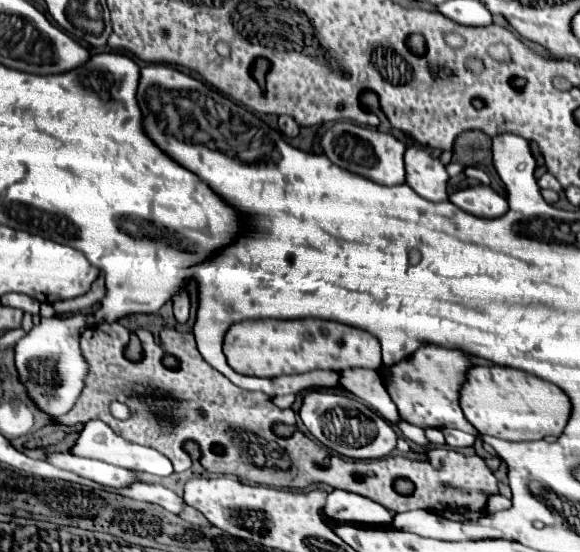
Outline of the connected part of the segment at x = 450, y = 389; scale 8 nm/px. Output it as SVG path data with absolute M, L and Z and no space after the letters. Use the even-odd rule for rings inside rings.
M423 345L419 351L415 351L409 359L399 361L391 367L391 383L387 385L387 391L393 399L393 403L399 409L399 415L421 429L435 427L435 429L461 429L471 435L479 435L475 427L465 419L461 407L459 407L459 391L465 383L467 371L473 367L473 361L469 353L459 349L445 349L439 345Z

